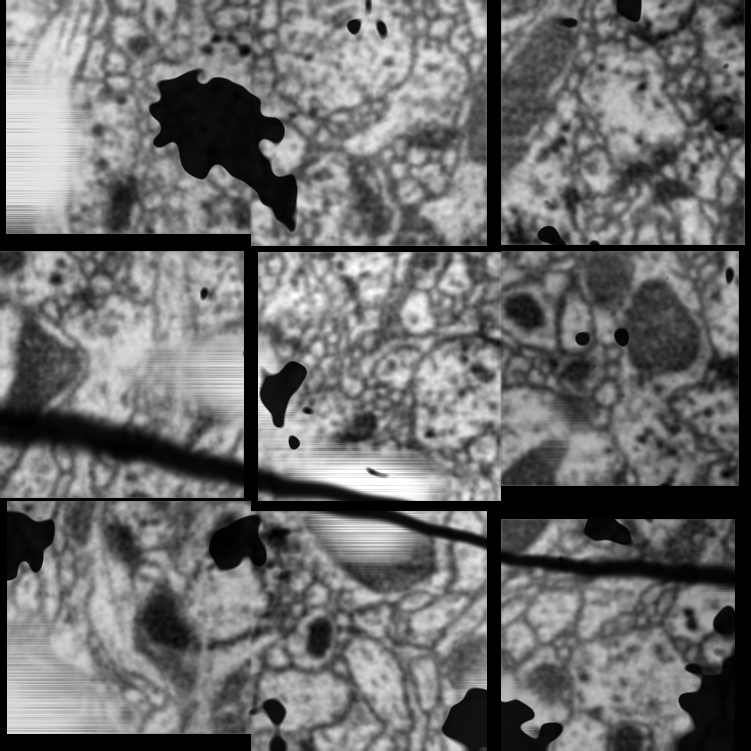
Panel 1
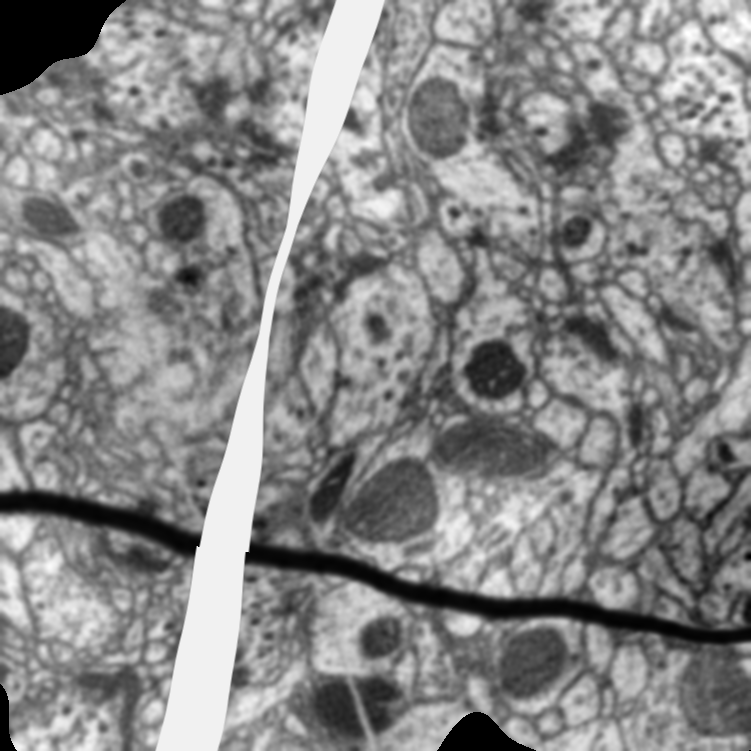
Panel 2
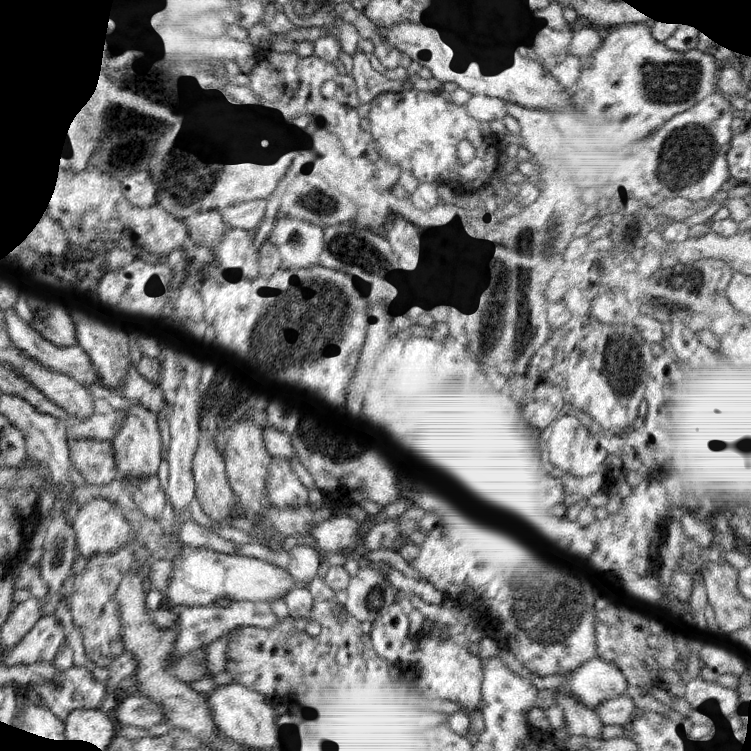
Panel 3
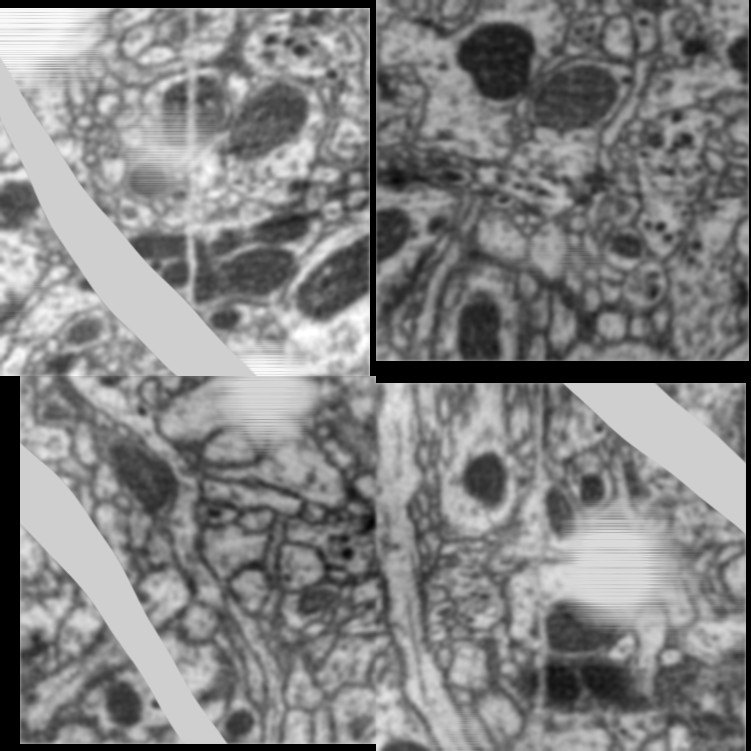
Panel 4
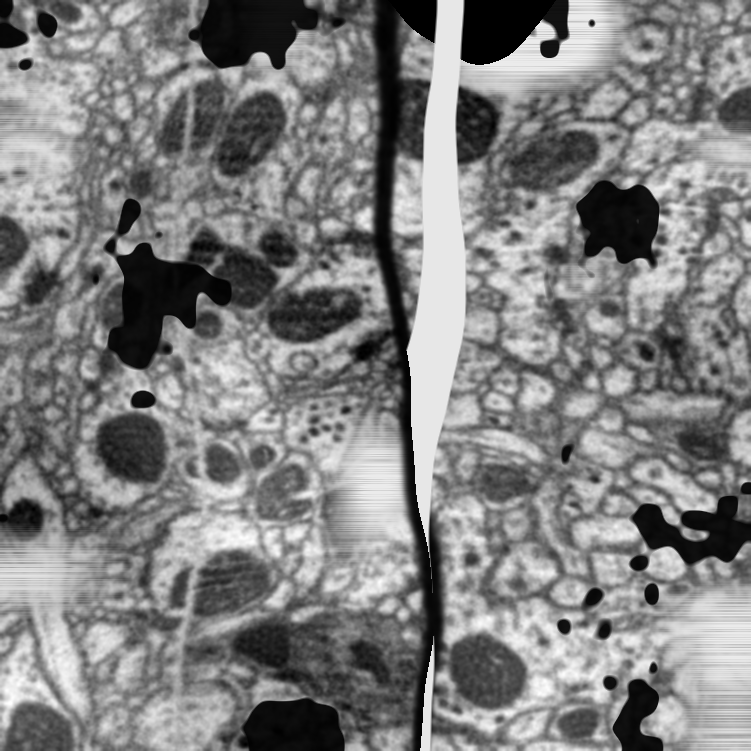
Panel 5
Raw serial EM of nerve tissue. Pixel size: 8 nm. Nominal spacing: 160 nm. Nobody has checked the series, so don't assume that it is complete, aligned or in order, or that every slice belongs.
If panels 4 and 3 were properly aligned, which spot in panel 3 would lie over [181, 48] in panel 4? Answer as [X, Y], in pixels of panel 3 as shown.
[729, 306]

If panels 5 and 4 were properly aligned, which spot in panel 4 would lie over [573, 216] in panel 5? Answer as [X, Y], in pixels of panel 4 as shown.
[596, 150]

